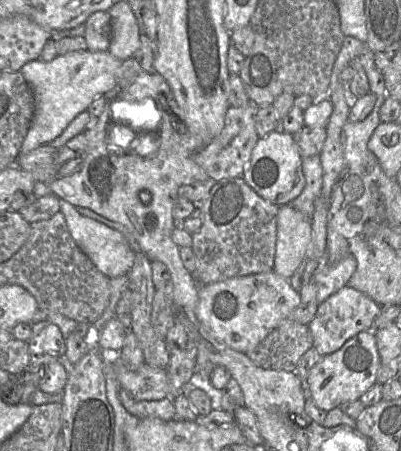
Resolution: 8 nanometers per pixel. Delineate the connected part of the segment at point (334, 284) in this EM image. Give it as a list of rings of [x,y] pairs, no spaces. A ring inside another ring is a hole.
[[[349,254],[337,264],[328,264],[327,257],[319,259],[318,267],[313,274],[317,286],[317,300],[320,303],[348,285],[348,281],[357,268],[357,260]]]

